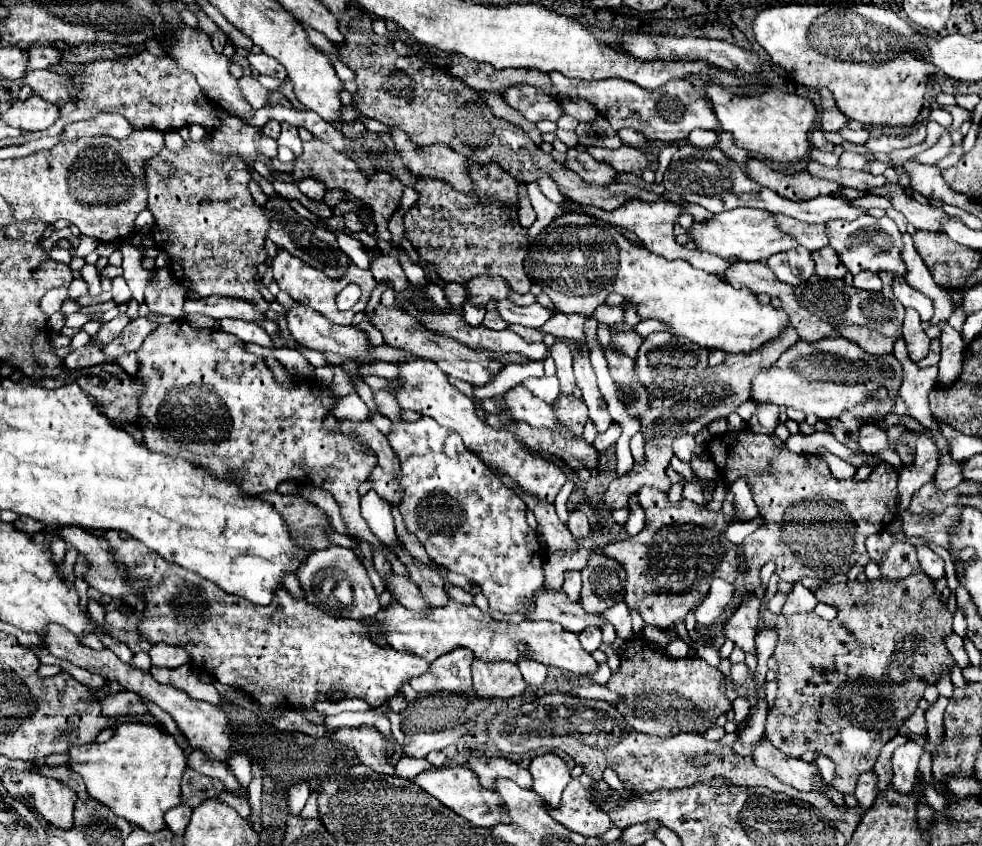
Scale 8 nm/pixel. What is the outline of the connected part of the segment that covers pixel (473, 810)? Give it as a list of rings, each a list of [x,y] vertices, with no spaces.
[[[443,766],[443,768],[421,772],[419,776],[415,776],[415,784],[419,784],[425,792],[429,792],[431,796],[435,796],[441,804],[445,804],[447,808],[451,808],[459,816],[467,818],[475,826],[493,828],[497,824],[511,824],[509,812],[507,812],[501,796],[497,792],[485,790],[479,784],[477,774],[473,770],[469,770],[467,766]]]

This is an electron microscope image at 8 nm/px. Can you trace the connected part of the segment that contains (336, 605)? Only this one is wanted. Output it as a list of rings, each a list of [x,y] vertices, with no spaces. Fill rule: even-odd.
[[[331,546],[327,550],[317,550],[301,564],[301,572],[297,572],[297,578],[301,580],[303,590],[307,592],[307,600],[315,604],[319,610],[325,610],[333,614],[335,618],[353,618],[363,620],[369,616],[375,616],[379,610],[379,598],[373,592],[373,586],[361,566],[361,562],[355,558],[355,554],[343,546]]]

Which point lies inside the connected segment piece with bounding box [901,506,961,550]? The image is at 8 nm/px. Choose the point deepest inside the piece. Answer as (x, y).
(936, 530)

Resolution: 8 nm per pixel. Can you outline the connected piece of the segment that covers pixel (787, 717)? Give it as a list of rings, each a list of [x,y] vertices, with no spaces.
[[[915,572],[897,582],[849,580],[821,586],[817,588],[817,600],[835,606],[837,618],[827,622],[813,614],[775,616],[769,610],[763,614],[765,626],[777,628],[779,632],[775,648],[779,690],[775,704],[769,708],[765,736],[769,736],[781,752],[795,758],[807,750],[829,756],[837,766],[833,788],[847,796],[855,792],[857,776],[873,768],[881,748],[899,734],[901,724],[917,710],[925,688],[937,684],[941,672],[957,664],[943,642],[943,638],[953,632],[953,616],[925,572]]]

